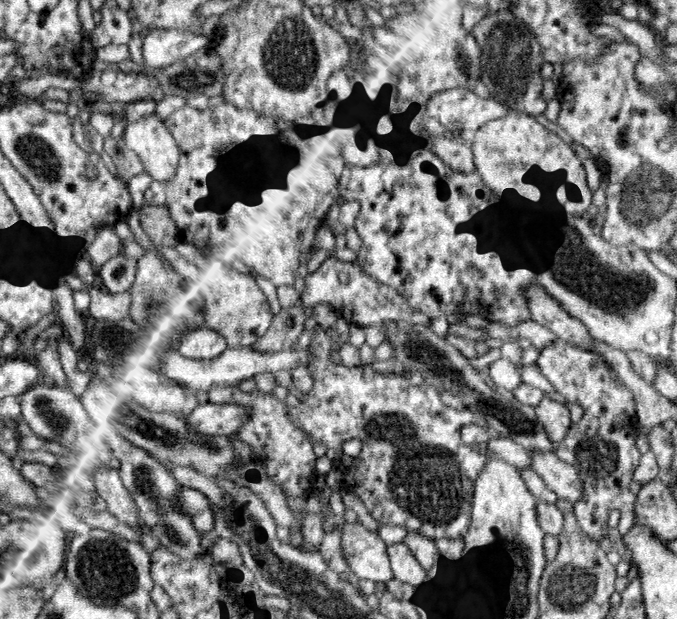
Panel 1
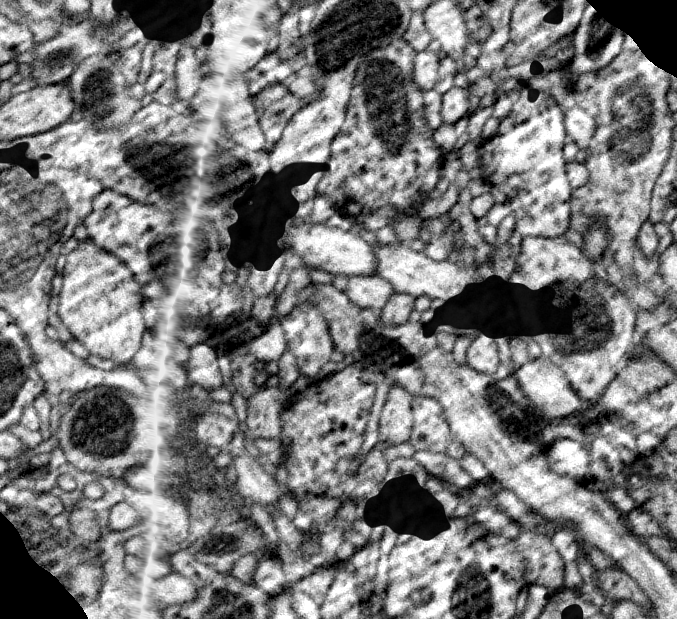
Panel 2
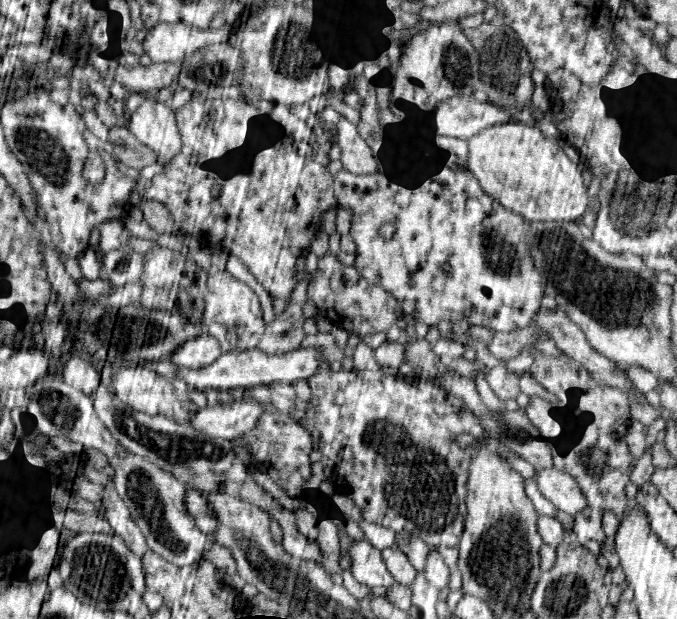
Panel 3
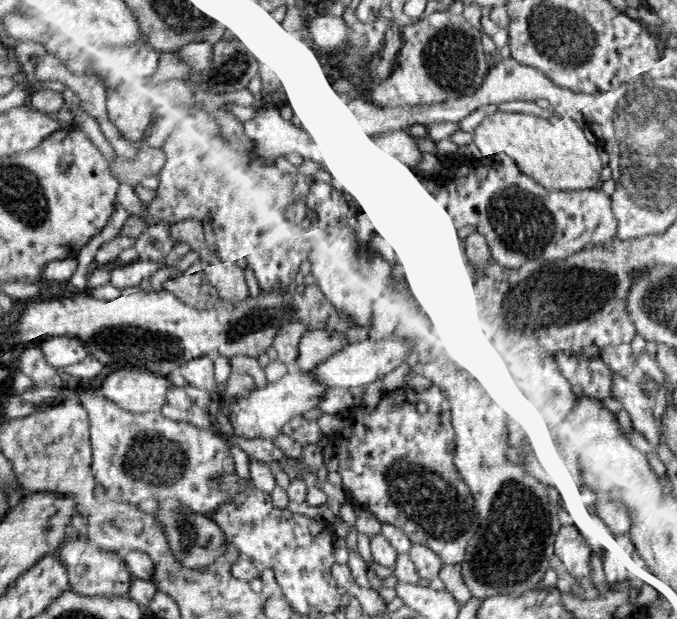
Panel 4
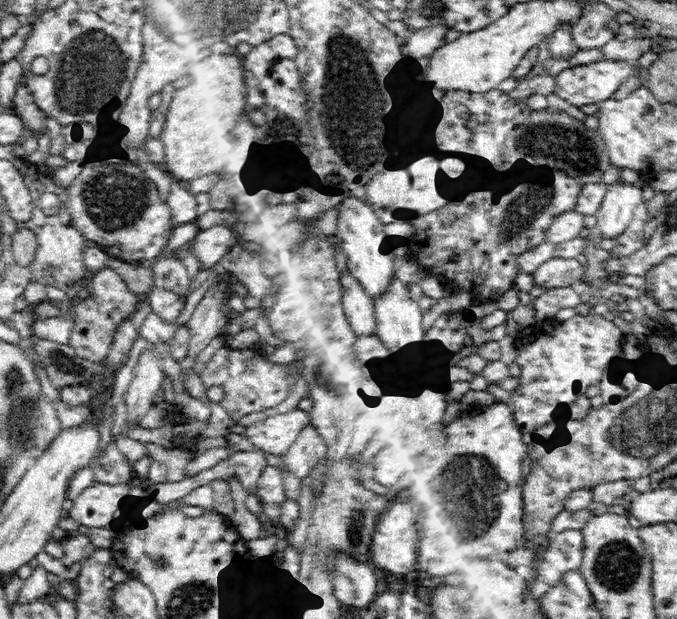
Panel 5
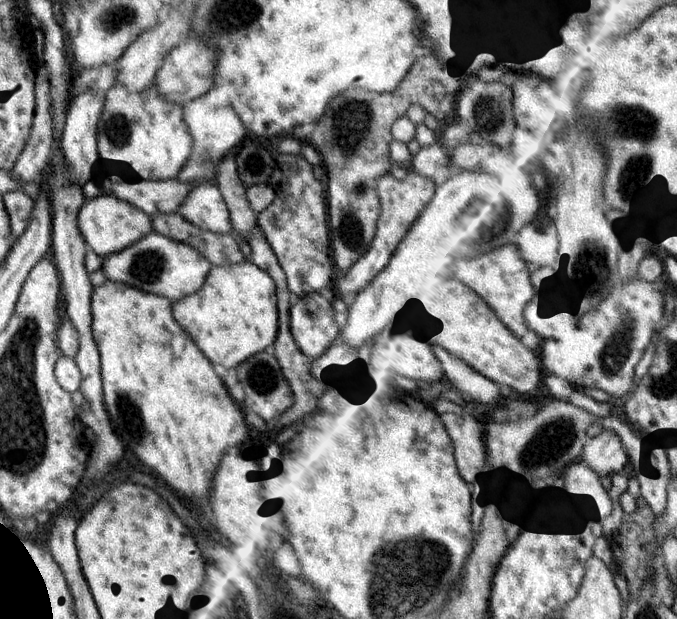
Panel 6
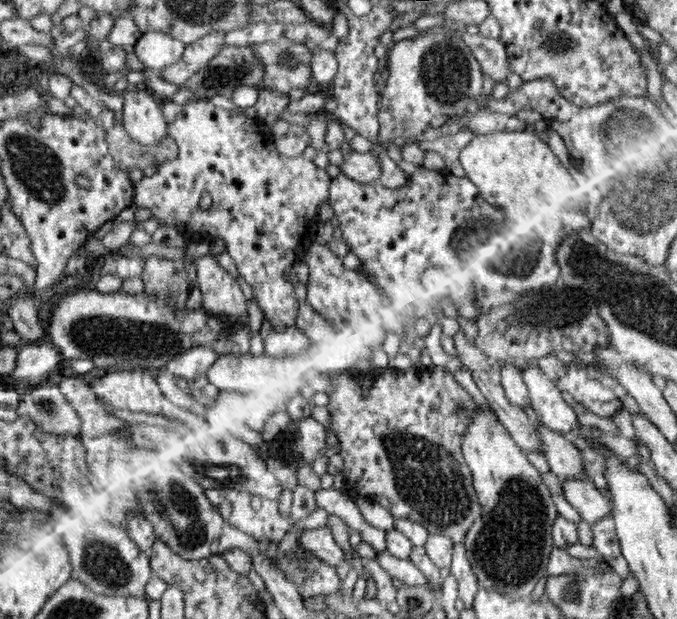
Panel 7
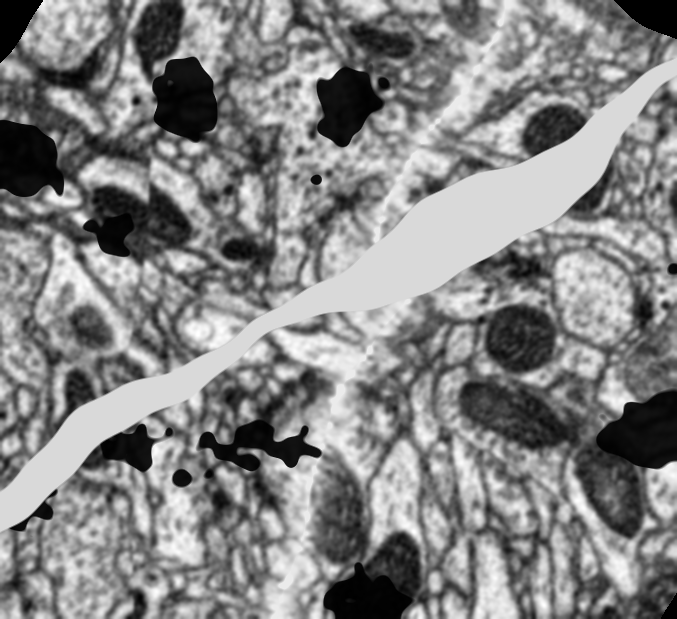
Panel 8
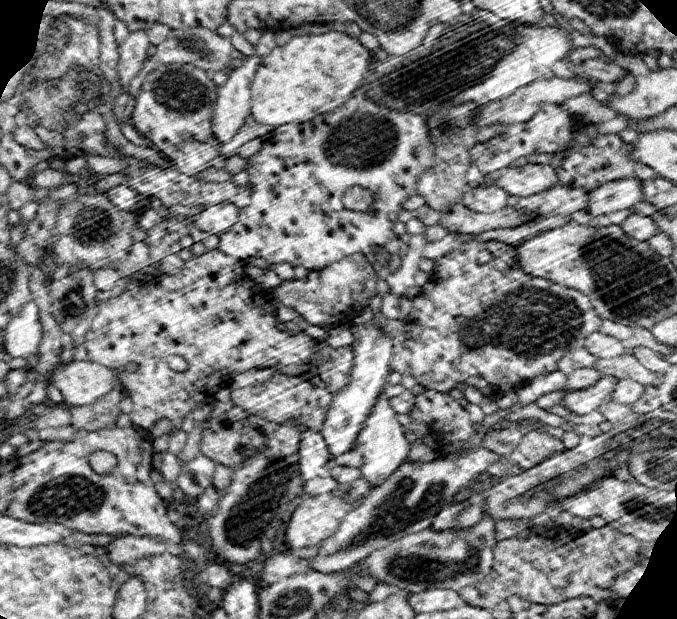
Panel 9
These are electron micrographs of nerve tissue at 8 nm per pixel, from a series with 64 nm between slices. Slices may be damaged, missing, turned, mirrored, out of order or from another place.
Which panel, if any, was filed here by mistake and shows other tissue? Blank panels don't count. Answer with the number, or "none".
6

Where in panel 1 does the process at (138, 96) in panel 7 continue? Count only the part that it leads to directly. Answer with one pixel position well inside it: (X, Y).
(150, 138)

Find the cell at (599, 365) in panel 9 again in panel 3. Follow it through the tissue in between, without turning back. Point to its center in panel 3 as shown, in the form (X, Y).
(425, 597)

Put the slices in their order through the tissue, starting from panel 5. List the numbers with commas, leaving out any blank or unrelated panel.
5, 2, 4, 8, 7, 9, 3, 1

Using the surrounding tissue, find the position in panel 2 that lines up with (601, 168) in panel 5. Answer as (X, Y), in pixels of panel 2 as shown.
(397, 9)

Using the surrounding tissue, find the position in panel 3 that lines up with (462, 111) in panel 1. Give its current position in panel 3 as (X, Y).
(457, 117)

